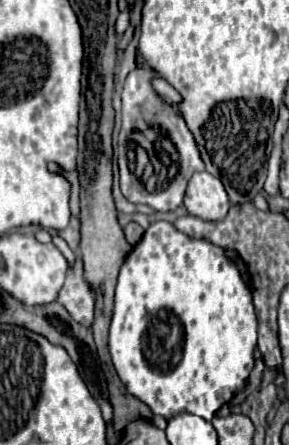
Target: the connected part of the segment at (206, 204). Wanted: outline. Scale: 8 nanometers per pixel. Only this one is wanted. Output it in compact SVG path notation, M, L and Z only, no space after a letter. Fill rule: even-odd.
M195 172L185 192L185 208L191 216L221 220L229 212L231 204L219 178L213 178L209 172Z

